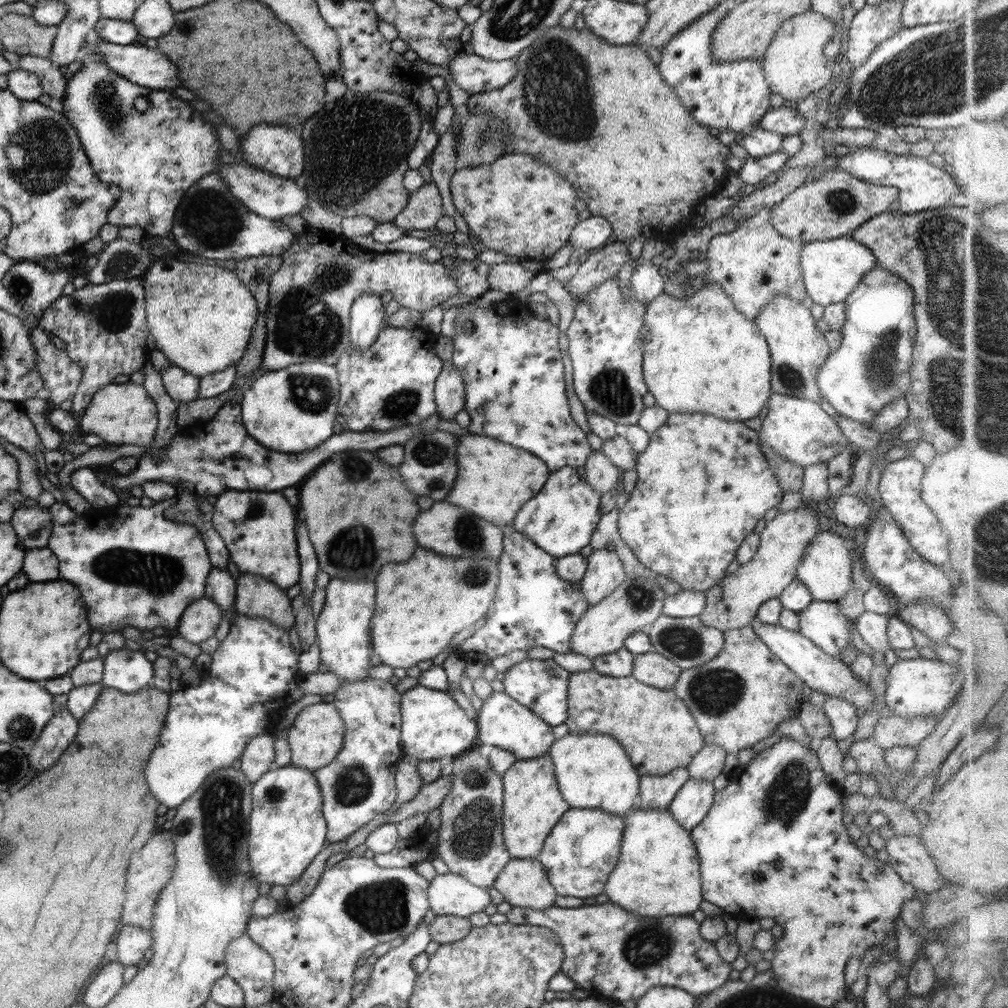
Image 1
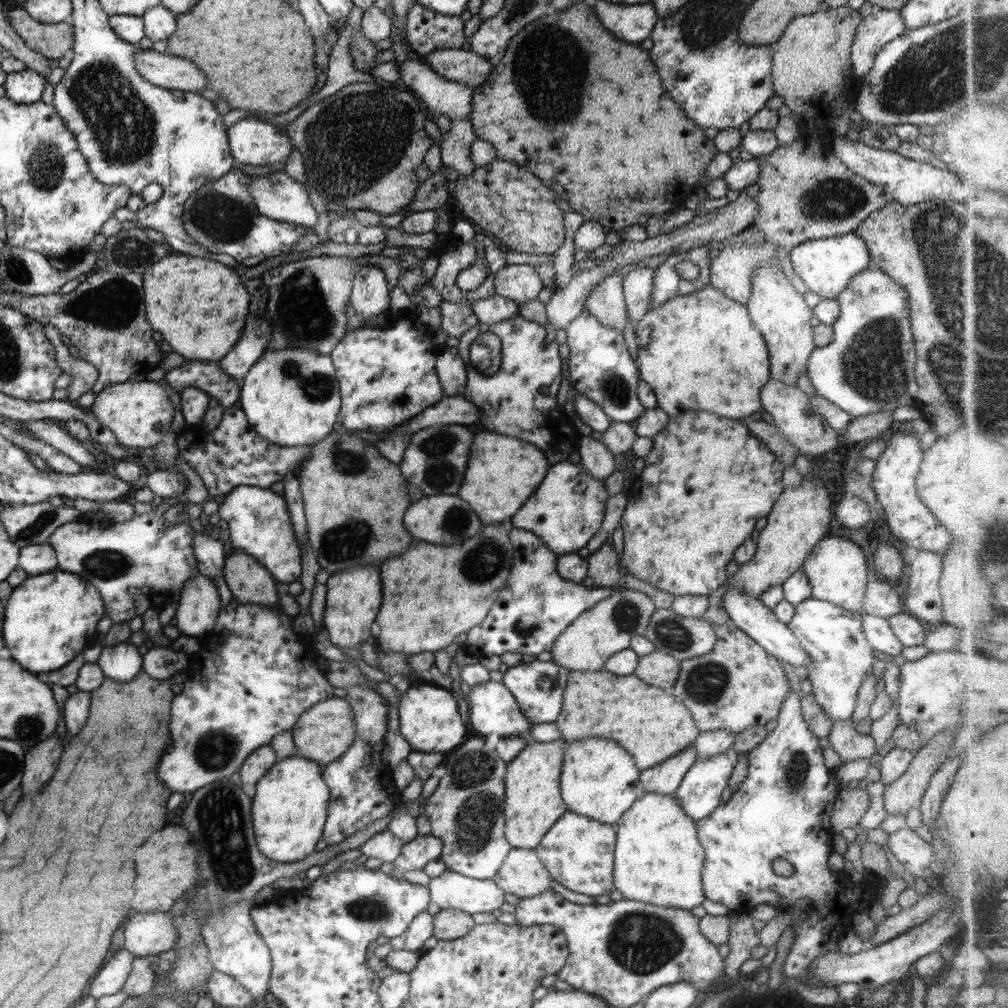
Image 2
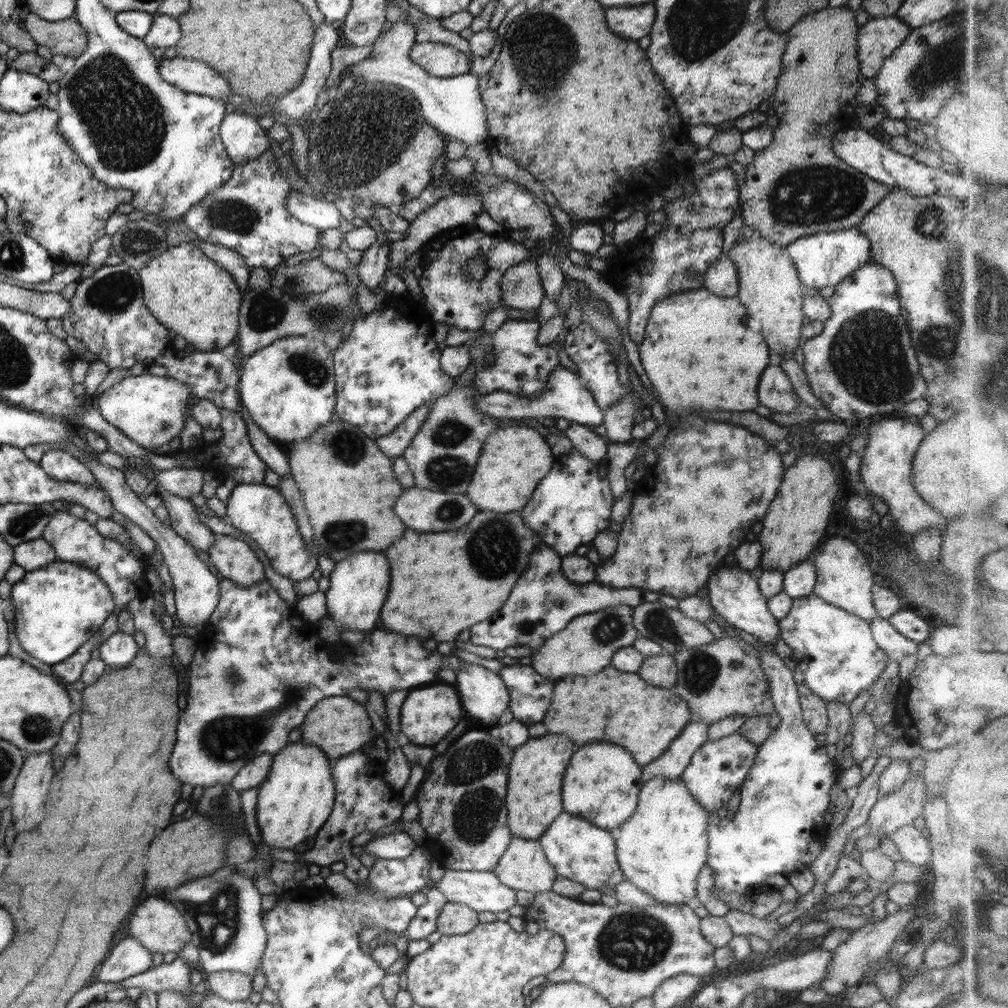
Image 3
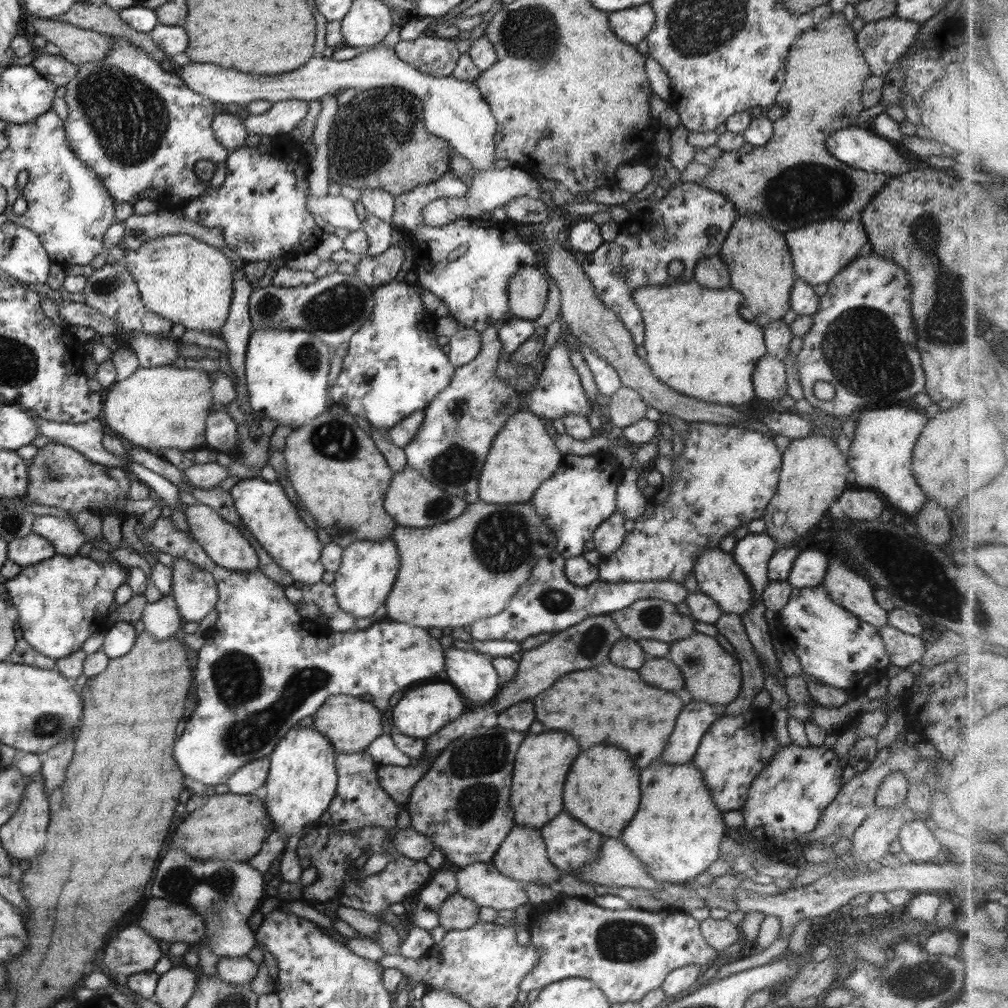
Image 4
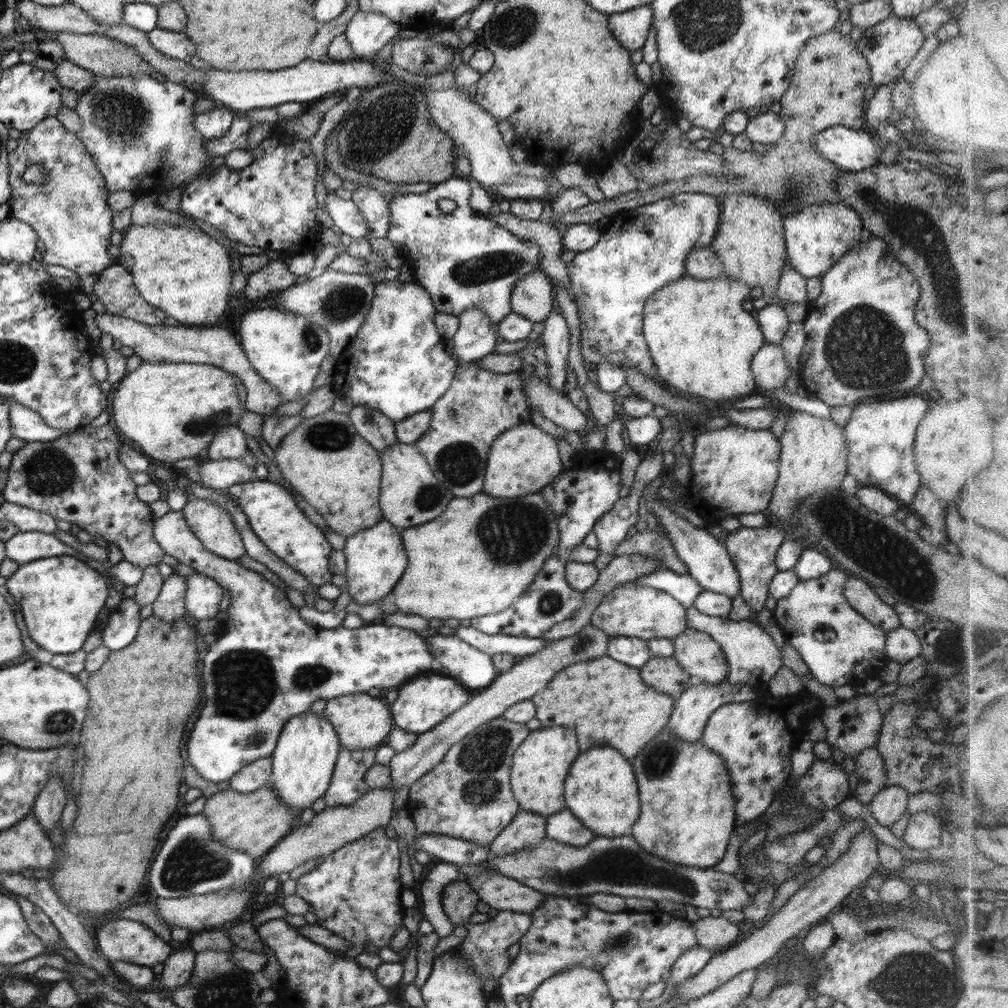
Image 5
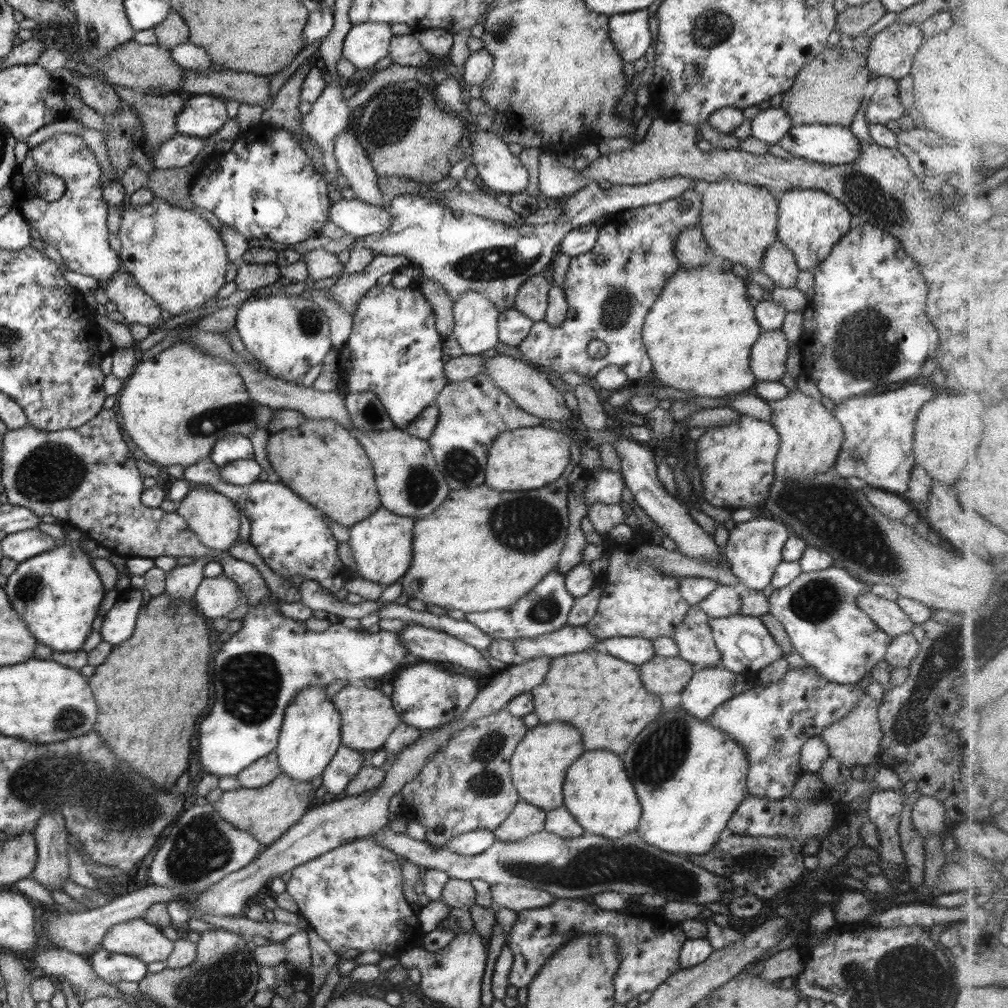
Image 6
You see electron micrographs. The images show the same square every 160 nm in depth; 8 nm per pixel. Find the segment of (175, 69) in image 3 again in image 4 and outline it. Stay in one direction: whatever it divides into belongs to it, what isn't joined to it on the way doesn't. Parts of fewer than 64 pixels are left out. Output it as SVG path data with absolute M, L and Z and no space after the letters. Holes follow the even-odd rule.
M382 44L374 46L373 50L370 50L364 54L358 54L351 60L334 60L332 57L314 56L310 60L303 64L302 67L293 70L292 72L282 73L279 75L261 75L261 74L246 74L246 72L238 72L238 70L228 70L228 68L220 68L216 64L204 64L204 63L188 63L188 65L181 66L182 69L178 72L178 76L187 85L188 88L194 90L202 96L208 97L216 104L248 104L254 102L254 100L269 100L270 102L282 102L283 100L290 100L291 98L297 98L298 100L318 100L326 94L337 95L339 92L348 90L348 88L355 88L357 91L371 90L371 88L378 87L399 87L405 92L412 93L422 101L423 108L423 120L428 132L439 136L446 140L451 146L452 153L460 154L464 158L470 160L472 164L472 175L478 174L481 170L488 170L490 168L496 168L495 164L497 156L495 155L494 134L498 132L497 123L491 109L487 102L482 98L481 92L477 86L472 85L471 82L465 80L458 80L452 76L450 77L430 77L415 68L412 68L409 64L406 64L403 60L400 60L394 48L387 47Z

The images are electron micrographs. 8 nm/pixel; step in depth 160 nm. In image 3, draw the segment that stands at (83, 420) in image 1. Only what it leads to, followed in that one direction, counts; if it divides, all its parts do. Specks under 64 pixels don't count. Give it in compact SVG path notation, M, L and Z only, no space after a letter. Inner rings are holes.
M147 370L138 376L128 375L118 384L103 392L96 398L96 407L112 426L115 426L120 432L128 436L128 438L131 438L140 446L153 449L168 444L172 438L176 438L182 432L186 416L188 416L188 406L195 400L195 398L191 398L191 388L185 382L166 375L157 376Z

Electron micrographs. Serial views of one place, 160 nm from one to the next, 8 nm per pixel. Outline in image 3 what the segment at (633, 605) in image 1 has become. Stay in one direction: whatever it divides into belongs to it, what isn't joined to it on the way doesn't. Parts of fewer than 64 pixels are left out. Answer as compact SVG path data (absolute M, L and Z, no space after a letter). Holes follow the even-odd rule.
M625 604L574 617L564 630L545 640L537 651L530 654L531 667L540 676L556 679L562 676L590 676L600 672L604 666L610 666L619 648L632 647L639 637L632 621L633 607Z

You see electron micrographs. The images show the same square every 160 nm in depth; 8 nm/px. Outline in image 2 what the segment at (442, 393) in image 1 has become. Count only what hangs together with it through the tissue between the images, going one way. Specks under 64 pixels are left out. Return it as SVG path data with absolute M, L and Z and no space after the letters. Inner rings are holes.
M444 347L435 360L442 393L450 396L463 395L467 383L466 365L456 347Z

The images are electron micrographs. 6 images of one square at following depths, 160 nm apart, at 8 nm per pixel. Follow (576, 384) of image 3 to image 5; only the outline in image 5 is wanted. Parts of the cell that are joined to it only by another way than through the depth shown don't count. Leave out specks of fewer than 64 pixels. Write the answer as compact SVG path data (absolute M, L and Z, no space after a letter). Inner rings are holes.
M558 308L548 315L544 326L540 339L545 348L547 362L542 364L546 364L550 369L550 375L546 377L546 380L552 388L563 393L571 332L567 320Z

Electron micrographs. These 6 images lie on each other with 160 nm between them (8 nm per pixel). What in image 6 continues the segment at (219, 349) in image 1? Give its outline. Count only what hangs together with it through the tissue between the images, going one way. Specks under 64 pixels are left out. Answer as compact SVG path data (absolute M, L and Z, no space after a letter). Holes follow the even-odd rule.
M155 197L150 204L139 207L124 205L121 208L121 222L118 230L123 270L134 276L154 302L173 315L189 313L214 302L216 293L227 282L224 279L229 259L221 232L210 225L198 213L171 205L164 199Z

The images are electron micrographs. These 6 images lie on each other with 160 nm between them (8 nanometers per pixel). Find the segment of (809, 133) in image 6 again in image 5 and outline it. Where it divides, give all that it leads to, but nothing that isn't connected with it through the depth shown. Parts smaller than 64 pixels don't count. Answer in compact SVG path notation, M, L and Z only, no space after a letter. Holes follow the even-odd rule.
M842 125L826 128L826 130L817 132L813 136L813 143L815 144L815 151L834 163L836 166L843 168L846 171L859 171L869 166L874 166L880 163L878 147L876 146L876 138L871 134L869 129L851 129Z

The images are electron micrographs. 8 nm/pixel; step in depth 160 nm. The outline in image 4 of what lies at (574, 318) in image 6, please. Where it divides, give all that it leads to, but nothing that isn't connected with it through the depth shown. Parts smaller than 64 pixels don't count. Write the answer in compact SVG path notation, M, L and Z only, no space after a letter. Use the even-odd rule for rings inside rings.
M694 181L679 182L661 200L652 201L647 207L630 214L620 225L619 233L612 242L604 241L598 250L586 253L581 267L590 279L595 295L631 332L636 354L640 358L644 359L647 355L643 347L645 326L633 299L634 291L642 287L692 281L694 267L699 260L719 256L722 243L739 214L731 200L723 194ZM708 228L717 228L717 232L709 234ZM672 260L680 260L684 264L684 270L678 277L668 271Z

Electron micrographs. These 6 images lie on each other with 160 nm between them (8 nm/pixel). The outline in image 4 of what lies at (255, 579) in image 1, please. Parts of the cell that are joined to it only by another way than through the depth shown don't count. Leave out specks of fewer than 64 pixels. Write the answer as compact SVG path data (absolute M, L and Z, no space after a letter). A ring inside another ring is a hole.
M197 502L192 505L184 505L181 511L186 515L191 535L206 551L206 554L215 563L218 563L218 566L238 572L246 572L259 568L258 555L254 551L252 544L242 535L242 532L236 526L222 519L216 510Z

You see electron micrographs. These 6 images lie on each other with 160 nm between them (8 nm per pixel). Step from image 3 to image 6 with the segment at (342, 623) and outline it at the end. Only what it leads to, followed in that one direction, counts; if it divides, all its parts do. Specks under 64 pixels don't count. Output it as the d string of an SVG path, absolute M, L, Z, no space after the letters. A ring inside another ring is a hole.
M381 506L372 516L350 527L347 543L358 568L352 574L385 587L399 582L411 565L414 522L414 518L392 514Z

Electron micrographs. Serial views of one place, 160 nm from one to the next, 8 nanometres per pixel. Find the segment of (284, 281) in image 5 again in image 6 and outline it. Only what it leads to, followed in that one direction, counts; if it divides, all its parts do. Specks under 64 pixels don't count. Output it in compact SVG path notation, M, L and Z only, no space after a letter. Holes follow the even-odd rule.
M237 262L238 269L234 282L237 284L237 290L252 290L274 284L281 277L279 265L267 264L259 265L244 262Z

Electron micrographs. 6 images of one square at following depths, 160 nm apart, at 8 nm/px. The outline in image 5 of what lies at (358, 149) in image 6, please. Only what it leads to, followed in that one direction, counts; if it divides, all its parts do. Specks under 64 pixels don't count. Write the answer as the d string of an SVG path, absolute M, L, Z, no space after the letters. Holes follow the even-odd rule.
M357 184L353 190L351 199L356 203L360 212L364 215L369 226L366 238L384 238L390 224L391 212L389 202L384 194L372 186Z

